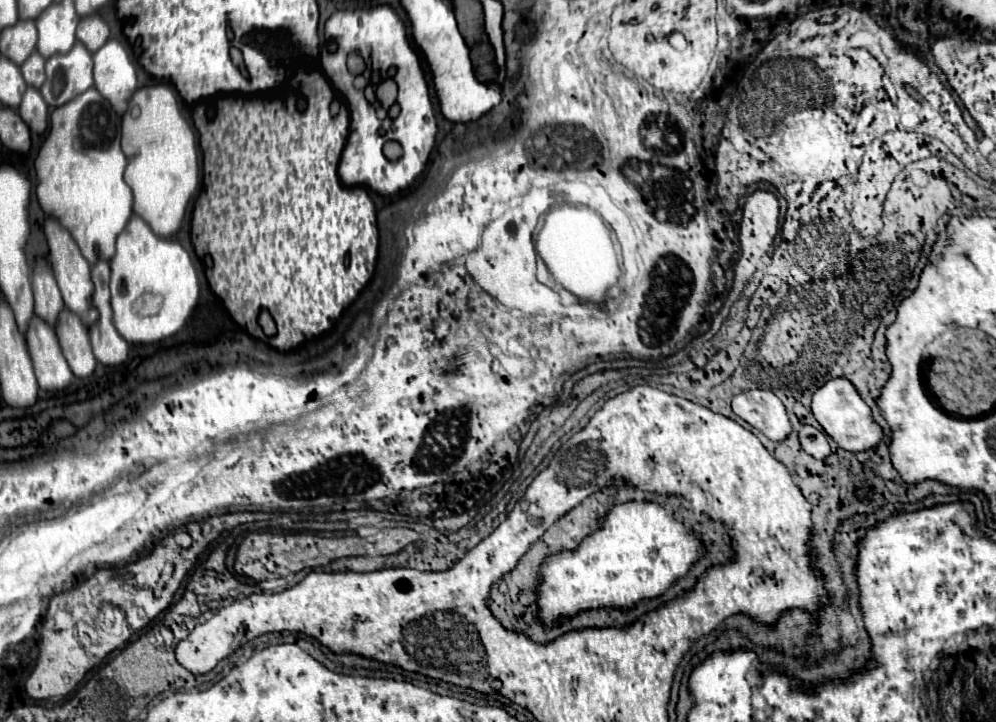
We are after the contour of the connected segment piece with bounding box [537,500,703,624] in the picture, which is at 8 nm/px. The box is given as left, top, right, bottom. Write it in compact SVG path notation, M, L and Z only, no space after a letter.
M627 502L617 504L605 516L599 530L585 538L575 552L559 552L549 556L541 566L541 586L539 594L539 618L545 624L555 624L559 616L573 616L589 608L631 608L639 598L655 598L663 594L673 580L685 576L689 566L701 558L703 542L683 524L673 518L673 514L659 506L657 502Z

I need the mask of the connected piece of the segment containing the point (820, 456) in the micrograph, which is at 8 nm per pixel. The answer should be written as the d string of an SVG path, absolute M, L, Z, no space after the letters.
M803 426L799 432L799 441L801 447L809 455L818 460L824 460L831 454L829 442L825 434L813 426Z

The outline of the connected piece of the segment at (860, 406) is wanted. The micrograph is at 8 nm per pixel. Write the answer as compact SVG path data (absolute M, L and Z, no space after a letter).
M833 378L813 394L813 414L831 438L883 438L883 428L873 420L871 408L847 378Z

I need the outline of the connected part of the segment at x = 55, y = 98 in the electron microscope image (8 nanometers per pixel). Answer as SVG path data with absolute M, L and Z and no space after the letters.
M81 42L67 54L53 54L45 62L47 80L39 88L41 96L51 108L63 106L77 94L93 86L93 58Z

